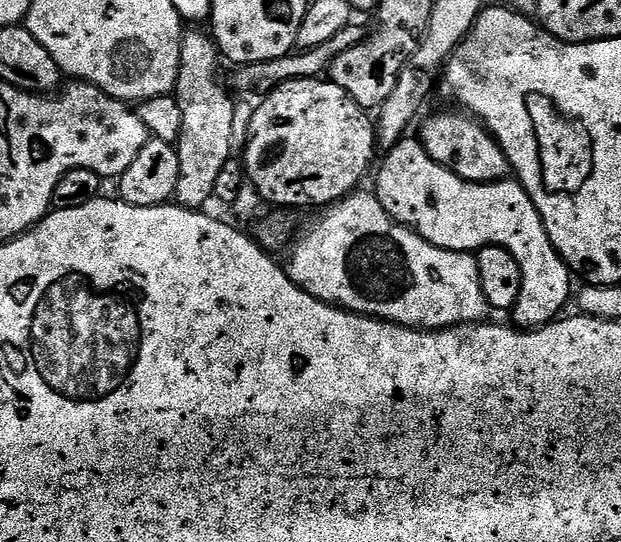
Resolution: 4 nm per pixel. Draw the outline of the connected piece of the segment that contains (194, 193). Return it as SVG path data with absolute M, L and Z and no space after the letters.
M188 30L184 33L180 73L176 92L182 110L182 130L176 141L178 154L178 186L175 203L181 208L200 210L204 203L214 196L214 182L228 160L233 159L232 123L238 115L238 108L228 97L229 89L220 85L220 64L222 57L215 40L207 31Z

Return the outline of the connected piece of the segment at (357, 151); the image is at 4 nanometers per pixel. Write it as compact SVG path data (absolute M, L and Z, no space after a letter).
M330 78L299 79L288 80L285 84L280 84L261 99L260 105L256 108L256 113L251 113L248 121L248 141L244 143L242 149L242 167L243 175L246 177L250 187L259 194L261 201L272 204L281 204L284 208L320 208L335 205L337 202L345 199L349 194L357 191L360 179L368 172L368 167L377 159L378 137L374 127L374 120L365 109L360 108L349 98L342 86L338 86Z

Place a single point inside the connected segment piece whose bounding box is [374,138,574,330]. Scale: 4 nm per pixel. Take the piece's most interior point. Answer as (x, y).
(449, 212)

